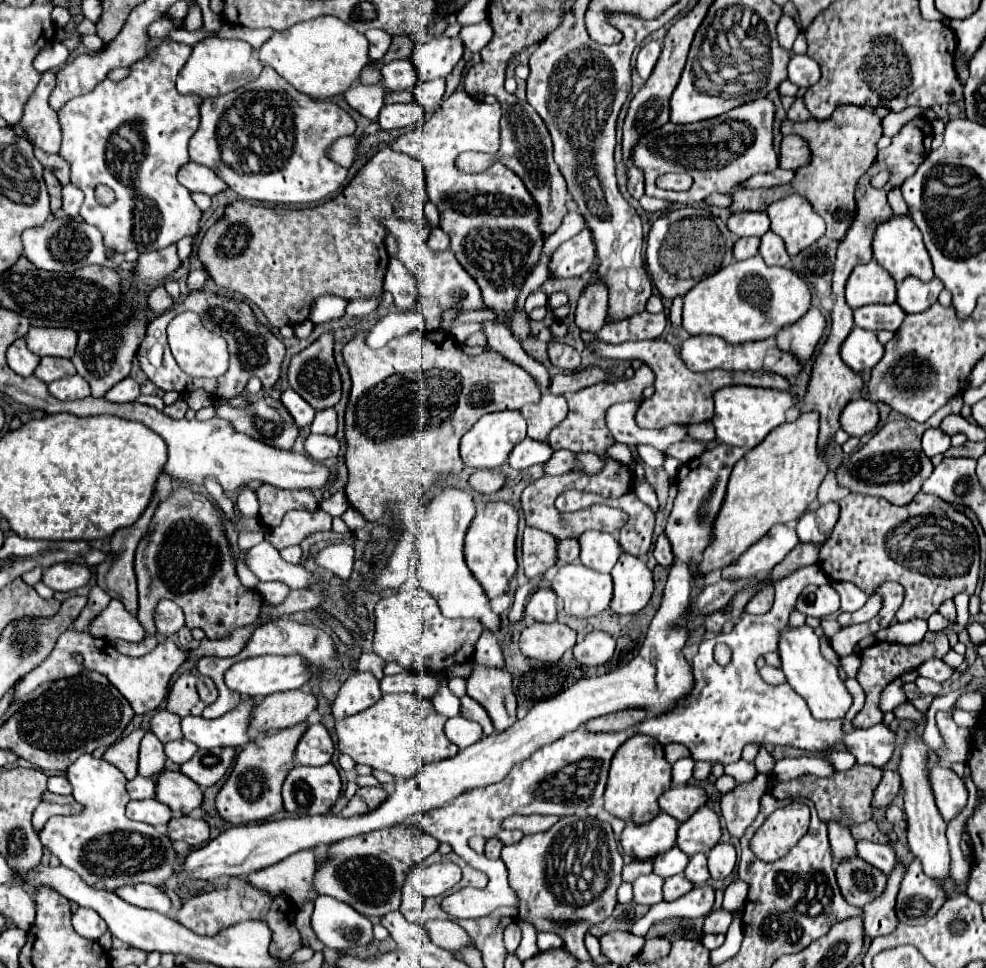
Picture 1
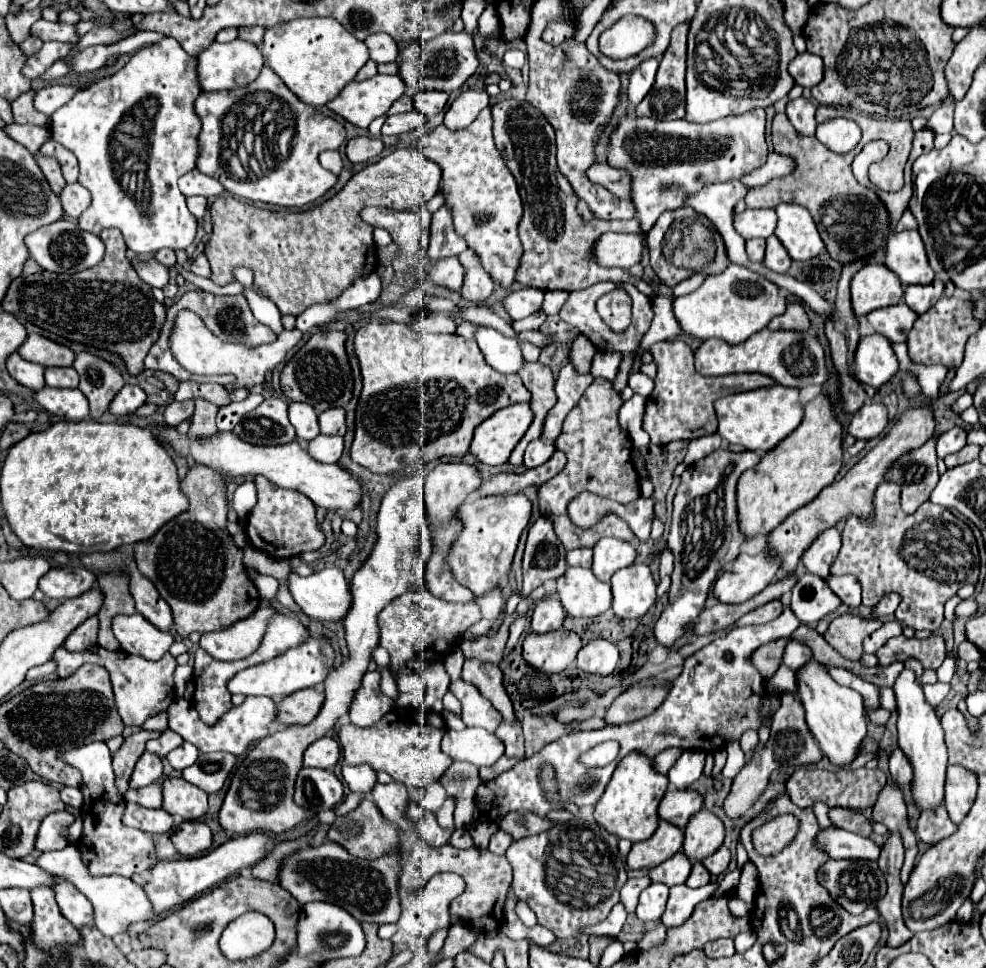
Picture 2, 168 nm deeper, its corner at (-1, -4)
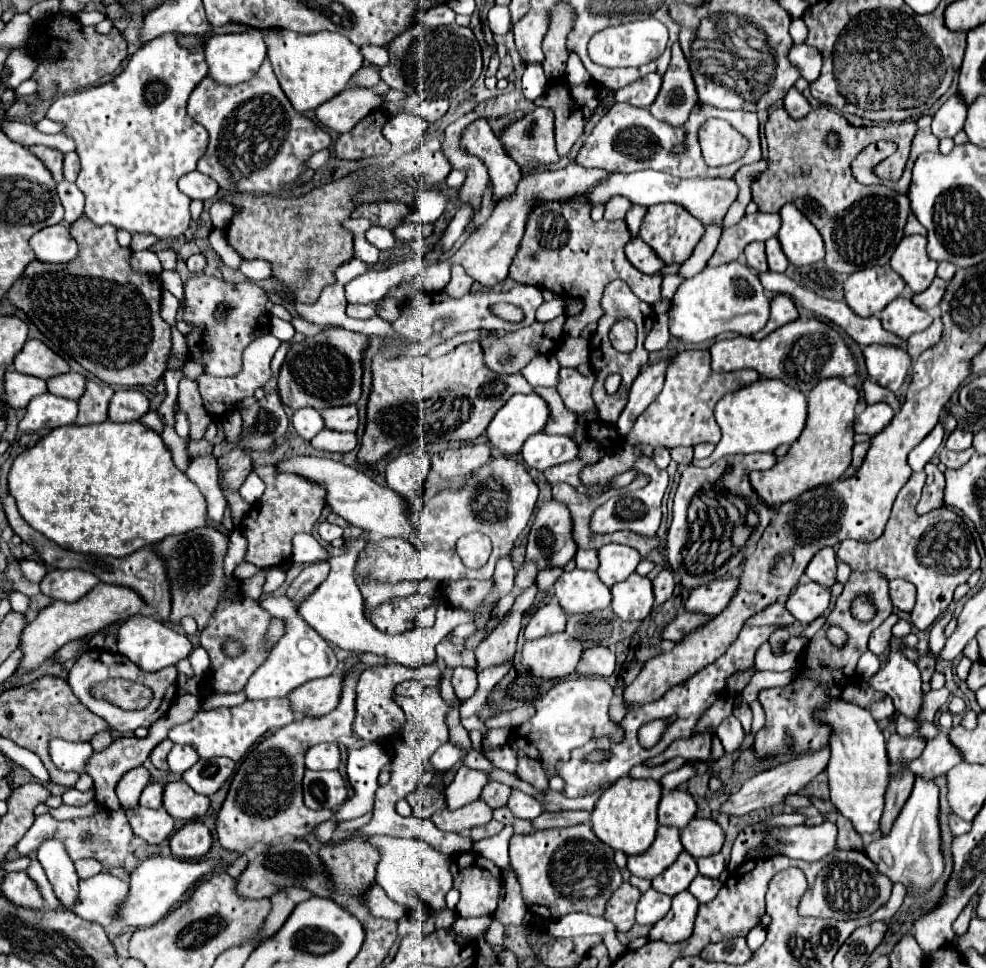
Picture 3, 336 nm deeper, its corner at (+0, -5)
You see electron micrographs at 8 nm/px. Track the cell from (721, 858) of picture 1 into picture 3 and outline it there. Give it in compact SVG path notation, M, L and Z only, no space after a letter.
M713 854L713 856L701 858L701 860L697 860L697 866L699 866L699 874L703 874L707 878L719 878L725 872L723 854Z

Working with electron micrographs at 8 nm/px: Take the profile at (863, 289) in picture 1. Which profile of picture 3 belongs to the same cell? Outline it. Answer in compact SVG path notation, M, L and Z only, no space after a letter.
M889 266L865 268L845 280L845 300L859 316L879 316L905 290L905 282Z

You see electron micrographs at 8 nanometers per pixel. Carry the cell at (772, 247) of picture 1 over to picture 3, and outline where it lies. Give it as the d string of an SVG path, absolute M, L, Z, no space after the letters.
M769 238L767 242L767 260L769 260L769 270L773 272L785 272L789 266L789 260L781 252L781 244L777 238Z

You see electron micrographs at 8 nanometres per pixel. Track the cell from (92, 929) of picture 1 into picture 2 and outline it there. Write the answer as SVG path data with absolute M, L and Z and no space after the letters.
M56 877L56 901L60 905L62 915L78 929L86 929L86 927L94 927L94 907L92 903L76 891L74 885L70 885L70 881L66 881L64 877Z

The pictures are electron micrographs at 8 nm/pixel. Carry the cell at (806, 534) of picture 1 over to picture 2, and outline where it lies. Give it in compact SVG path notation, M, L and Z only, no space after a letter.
M830 527L830 529L822 531L814 539L814 543L804 551L802 563L808 573L828 579L830 563L834 563L838 551L840 551L840 531L836 527Z

